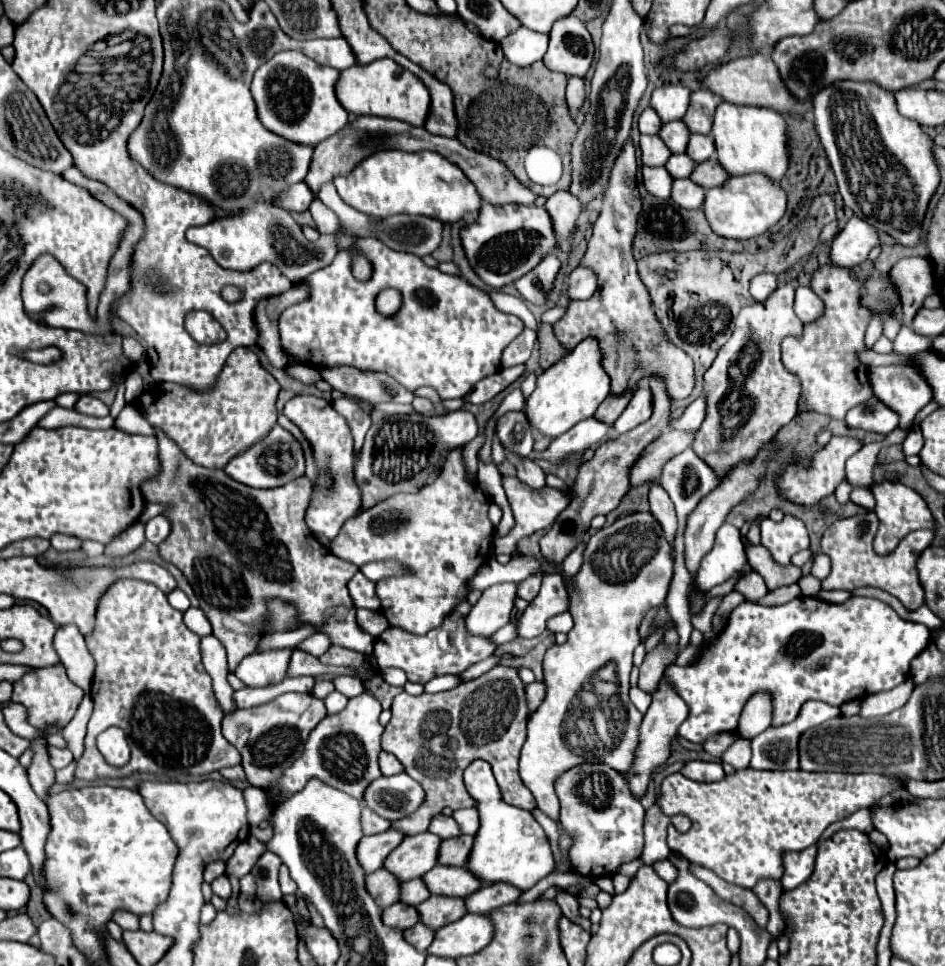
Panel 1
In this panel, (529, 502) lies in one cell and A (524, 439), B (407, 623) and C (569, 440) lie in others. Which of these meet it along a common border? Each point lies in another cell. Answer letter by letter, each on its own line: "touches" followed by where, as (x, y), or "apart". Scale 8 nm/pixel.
A: apart
B: touches (491, 546)
C: apart

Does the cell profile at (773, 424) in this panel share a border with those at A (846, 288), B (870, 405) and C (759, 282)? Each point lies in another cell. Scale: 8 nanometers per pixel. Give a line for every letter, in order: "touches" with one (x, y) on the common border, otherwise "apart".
A: touches (783, 362)
B: apart
C: touches (769, 296)

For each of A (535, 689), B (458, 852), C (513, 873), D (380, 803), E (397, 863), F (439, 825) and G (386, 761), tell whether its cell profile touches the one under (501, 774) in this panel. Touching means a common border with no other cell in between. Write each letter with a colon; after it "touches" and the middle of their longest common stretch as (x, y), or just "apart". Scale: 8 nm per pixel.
A: touches (526, 699)
B: apart
C: touches (494, 780)
D: touches (424, 797)
E: touches (416, 833)
F: touches (433, 818)
G: touches (395, 757)

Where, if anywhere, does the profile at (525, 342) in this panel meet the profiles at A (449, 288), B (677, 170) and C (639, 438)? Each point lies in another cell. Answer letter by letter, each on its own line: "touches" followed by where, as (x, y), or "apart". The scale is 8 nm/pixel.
A: touches (507, 346)
B: apart
C: apart

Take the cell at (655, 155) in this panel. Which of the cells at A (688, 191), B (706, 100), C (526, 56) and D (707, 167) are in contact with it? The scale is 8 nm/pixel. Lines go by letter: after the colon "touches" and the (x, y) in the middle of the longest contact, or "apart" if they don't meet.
A: apart
B: apart
C: apart
D: apart

